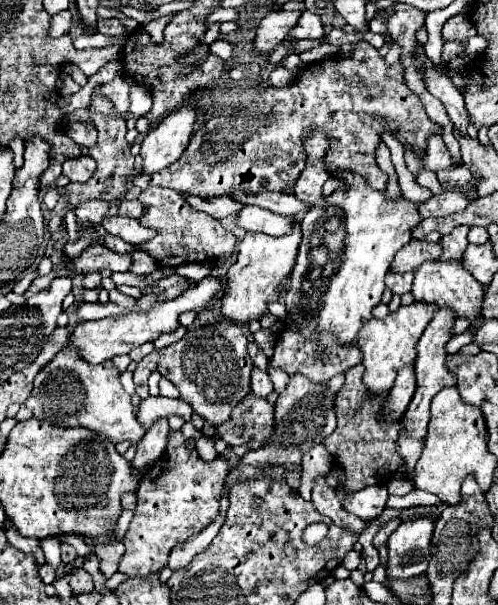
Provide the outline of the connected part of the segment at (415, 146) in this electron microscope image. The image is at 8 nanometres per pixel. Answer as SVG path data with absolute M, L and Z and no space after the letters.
M359 41L353 43L353 49L349 53L343 53L343 57L339 59L325 59L321 63L305 65L305 69L291 85L279 89L271 85L261 87L255 95L255 101L249 107L245 107L241 113L235 113L231 117L215 117L207 121L199 131L195 131L189 141L189 147L185 149L177 165L171 165L169 169L163 169L161 173L153 175L141 173L139 177L133 179L133 183L141 189L147 189L147 185L149 187L159 185L197 197L219 197L219 195L231 195L235 191L261 193L263 189L293 193L295 183L307 165L307 153L303 147L305 133L317 129L323 131L329 141L329 149L323 157L329 175L335 175L339 171L349 171L361 175L377 191L385 189L389 181L389 175L381 171L375 161L375 151L377 145L381 143L381 133L385 129L399 143L409 145L417 157L421 157L427 151L427 139L431 135L443 133L443 129L427 117L421 99L407 87L405 67L399 61L387 65L373 45L369 45L367 41Z

